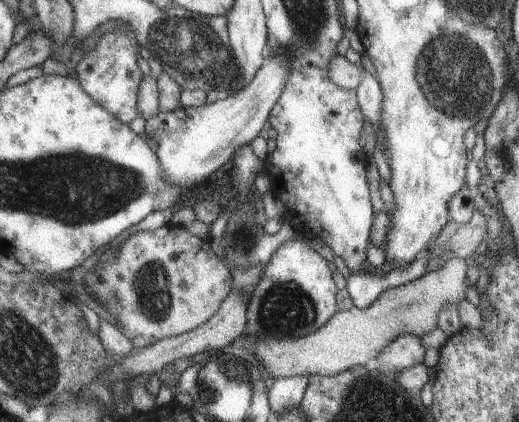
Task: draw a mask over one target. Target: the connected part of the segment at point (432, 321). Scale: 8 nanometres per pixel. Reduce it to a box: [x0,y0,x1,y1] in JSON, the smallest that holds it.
[250,259,468,379]

